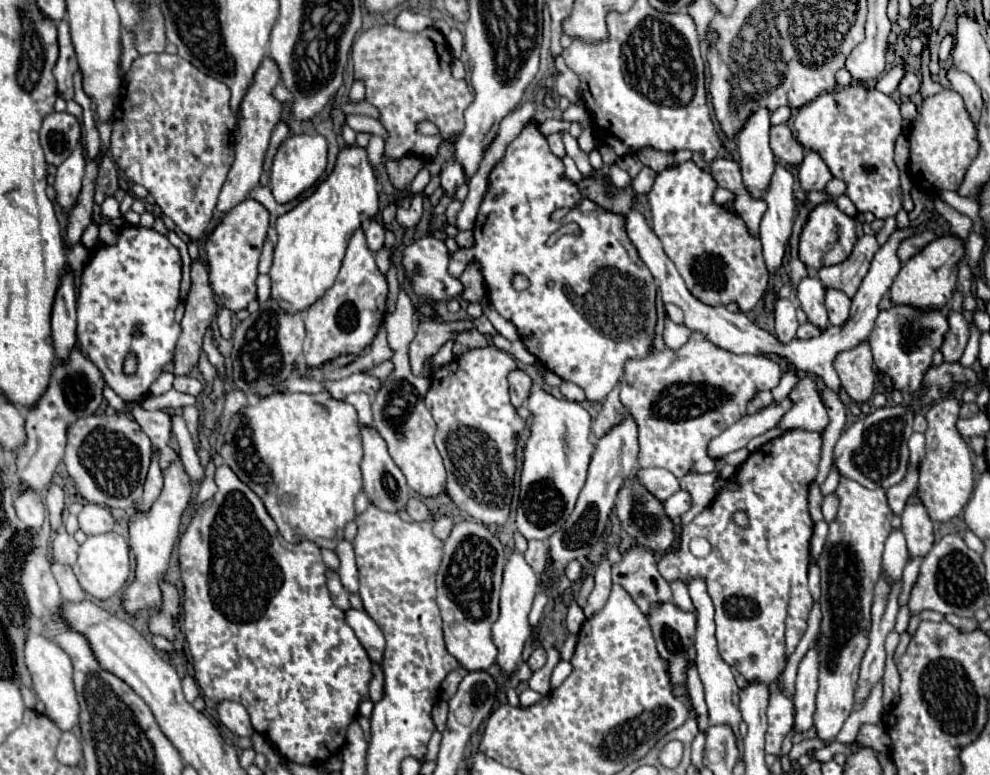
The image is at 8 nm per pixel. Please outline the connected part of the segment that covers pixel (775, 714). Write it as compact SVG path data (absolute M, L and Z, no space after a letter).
M778 682L770 686L770 706L768 706L768 732L766 732L766 754L780 754L784 736L794 724L794 706L784 694L778 692Z

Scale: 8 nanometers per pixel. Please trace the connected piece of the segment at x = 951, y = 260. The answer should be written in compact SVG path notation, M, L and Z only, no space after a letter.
M940 236L932 240L920 254L912 256L906 264L902 264L890 286L890 300L894 304L908 304L914 308L928 310L944 310L956 290L958 262L964 256L964 242L956 236Z

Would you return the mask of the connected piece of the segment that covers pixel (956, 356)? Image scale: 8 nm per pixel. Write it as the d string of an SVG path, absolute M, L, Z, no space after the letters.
M950 310L948 312L948 332L944 336L944 344L942 344L942 354L944 354L944 362L956 362L960 360L970 330L968 330L968 320L964 320L964 316L960 312Z

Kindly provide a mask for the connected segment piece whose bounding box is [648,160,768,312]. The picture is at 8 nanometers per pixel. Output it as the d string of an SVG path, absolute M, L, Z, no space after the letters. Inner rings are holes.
M692 160L666 168L658 174L650 194L652 228L664 244L664 252L676 264L688 290L710 306L738 302L740 310L752 310L768 286L768 270L762 258L762 244L748 234L738 214L712 202L716 190L712 174L700 170Z

